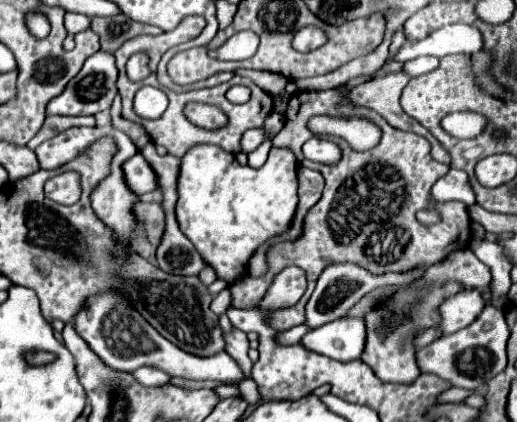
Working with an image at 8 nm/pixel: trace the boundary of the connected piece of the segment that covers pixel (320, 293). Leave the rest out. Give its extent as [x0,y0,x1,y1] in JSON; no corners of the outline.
[304,263,424,329]

